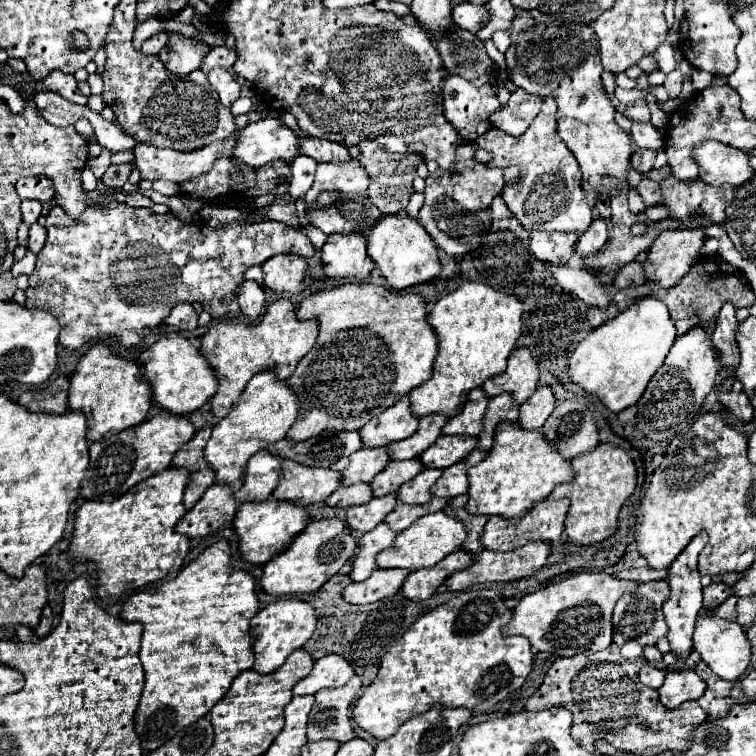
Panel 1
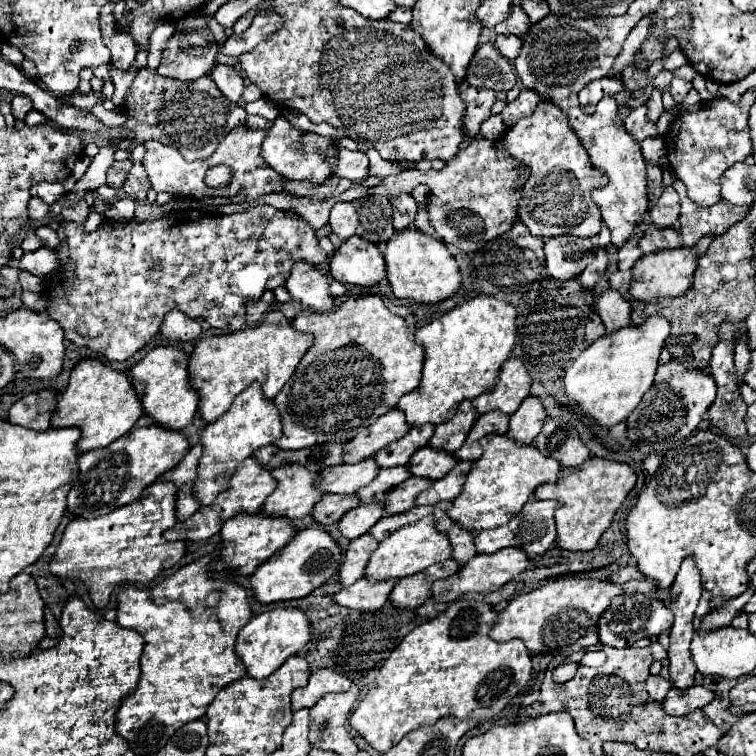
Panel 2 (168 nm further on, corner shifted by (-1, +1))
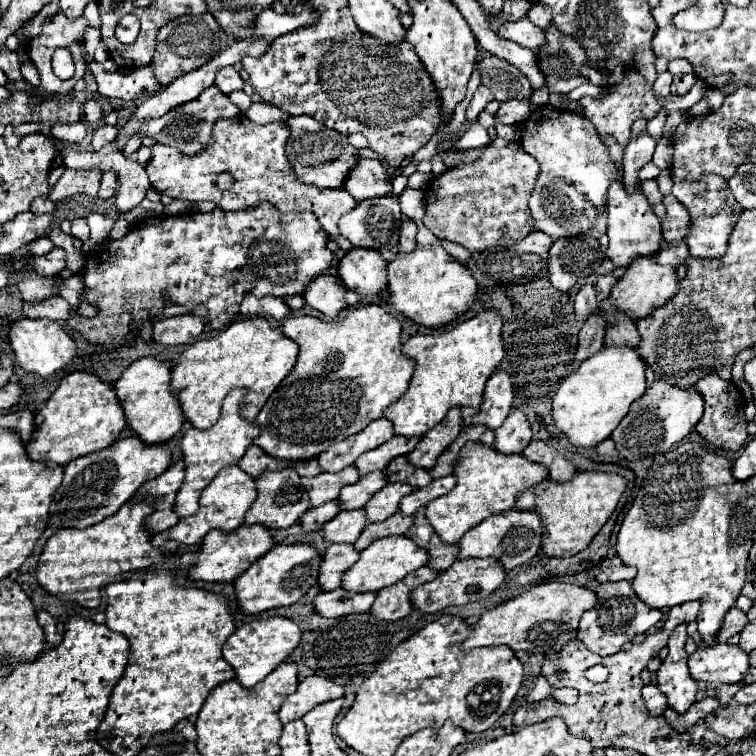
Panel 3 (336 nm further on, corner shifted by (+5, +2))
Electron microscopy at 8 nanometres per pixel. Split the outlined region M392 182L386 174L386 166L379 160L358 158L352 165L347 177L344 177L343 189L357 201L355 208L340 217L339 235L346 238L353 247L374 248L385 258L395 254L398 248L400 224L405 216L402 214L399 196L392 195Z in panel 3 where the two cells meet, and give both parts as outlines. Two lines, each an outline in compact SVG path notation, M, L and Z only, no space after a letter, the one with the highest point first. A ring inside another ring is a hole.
M358 158L344 177L343 189L356 201L392 195L392 182L379 160Z
M385 195L357 201L355 208L340 217L338 223L339 235L346 238L353 247L374 248L385 258L395 254L398 248L400 224L405 216L399 204L399 196Z

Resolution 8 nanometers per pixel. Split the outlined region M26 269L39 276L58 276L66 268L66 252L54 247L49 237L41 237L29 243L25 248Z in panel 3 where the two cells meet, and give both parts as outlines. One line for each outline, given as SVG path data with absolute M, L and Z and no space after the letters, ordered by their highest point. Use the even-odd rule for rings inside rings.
M41 237L37 240L34 240L34 242L29 243L25 248L25 252L32 256L43 256L44 254L49 253L53 247L54 245L51 240L49 240L49 237Z
M53 247L49 253L43 256L25 256L26 269L36 272L39 276L58 276L61 270L66 268L66 252L62 248Z

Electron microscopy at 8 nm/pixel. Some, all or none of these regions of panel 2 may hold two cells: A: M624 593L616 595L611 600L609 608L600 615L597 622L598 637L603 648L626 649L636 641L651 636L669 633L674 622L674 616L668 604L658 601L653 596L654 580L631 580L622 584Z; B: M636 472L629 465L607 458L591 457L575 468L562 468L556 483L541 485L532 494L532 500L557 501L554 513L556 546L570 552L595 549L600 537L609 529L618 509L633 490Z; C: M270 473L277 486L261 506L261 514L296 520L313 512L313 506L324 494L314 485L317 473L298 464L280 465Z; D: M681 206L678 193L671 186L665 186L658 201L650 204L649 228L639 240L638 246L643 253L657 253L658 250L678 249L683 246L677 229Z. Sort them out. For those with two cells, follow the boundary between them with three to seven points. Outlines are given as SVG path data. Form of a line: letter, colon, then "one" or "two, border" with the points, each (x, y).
A: one
B: one
C: one
D: two, border (650, 225), (654, 225), (657, 228), (676, 228)

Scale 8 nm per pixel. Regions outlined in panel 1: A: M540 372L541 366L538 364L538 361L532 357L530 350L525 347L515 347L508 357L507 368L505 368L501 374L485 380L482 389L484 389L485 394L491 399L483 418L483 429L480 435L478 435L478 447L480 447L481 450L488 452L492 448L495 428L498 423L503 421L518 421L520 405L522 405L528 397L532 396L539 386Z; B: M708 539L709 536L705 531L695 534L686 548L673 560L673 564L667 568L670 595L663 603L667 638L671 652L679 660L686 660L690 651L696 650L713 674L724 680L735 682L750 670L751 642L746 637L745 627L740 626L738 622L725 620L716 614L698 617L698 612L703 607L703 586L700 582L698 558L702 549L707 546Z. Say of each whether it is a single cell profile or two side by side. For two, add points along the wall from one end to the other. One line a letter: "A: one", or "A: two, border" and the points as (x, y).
A: two, border (491, 398), (498, 393), (507, 391), (519, 405)
B: two, border (698, 617), (694, 622), (692, 630), (693, 649)

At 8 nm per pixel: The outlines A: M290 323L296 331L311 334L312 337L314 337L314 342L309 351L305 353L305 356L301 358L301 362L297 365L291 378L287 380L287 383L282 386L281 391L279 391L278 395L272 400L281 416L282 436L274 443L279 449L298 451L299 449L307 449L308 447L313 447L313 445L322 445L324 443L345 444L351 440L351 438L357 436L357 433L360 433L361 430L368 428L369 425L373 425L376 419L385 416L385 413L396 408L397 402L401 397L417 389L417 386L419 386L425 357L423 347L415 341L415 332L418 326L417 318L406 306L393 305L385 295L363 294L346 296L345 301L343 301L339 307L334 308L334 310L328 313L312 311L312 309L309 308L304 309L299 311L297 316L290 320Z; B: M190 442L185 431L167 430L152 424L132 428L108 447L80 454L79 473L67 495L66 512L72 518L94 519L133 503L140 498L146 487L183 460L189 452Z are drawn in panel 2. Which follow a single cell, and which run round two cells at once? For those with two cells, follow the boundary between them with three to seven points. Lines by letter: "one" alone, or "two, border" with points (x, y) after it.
A: one
B: one

